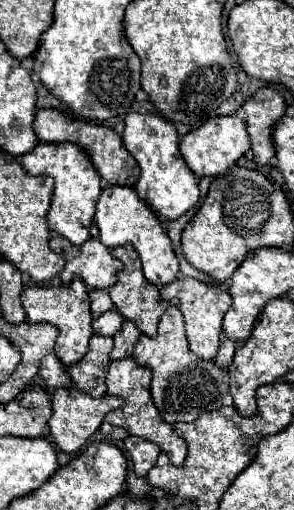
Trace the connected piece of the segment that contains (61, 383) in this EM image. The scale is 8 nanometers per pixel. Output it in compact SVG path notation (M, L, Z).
M48 354L40 364L40 376L50 390L70 388L70 378L66 376L64 364L56 358L56 354Z

